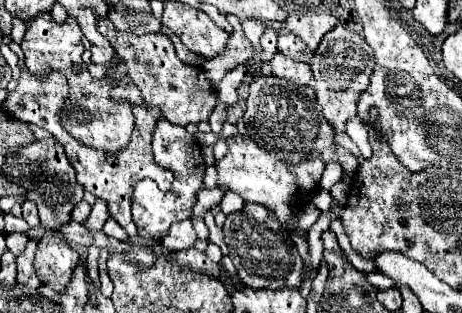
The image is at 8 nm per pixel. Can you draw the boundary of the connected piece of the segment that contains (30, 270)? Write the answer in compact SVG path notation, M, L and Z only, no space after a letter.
M30 237L26 243L26 249L18 255L18 283L28 285L28 287L38 287L42 285L42 281L38 279L36 271L34 271L34 255L36 255L36 245L38 245L38 237Z

